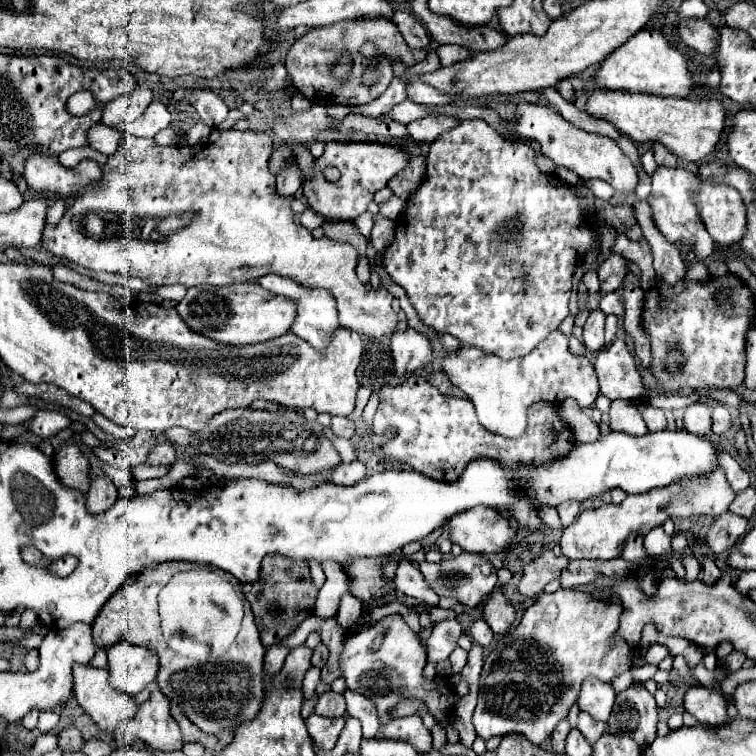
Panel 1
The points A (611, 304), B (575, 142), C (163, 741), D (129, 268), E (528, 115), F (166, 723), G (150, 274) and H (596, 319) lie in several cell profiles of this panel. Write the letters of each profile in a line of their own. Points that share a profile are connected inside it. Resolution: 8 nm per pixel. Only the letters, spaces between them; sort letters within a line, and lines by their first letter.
A
B E
C F
D G
H

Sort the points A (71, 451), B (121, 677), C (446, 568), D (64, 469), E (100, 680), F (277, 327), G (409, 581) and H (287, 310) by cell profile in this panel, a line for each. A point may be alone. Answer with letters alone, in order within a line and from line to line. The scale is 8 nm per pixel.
A D
B
C
E
F H
G

